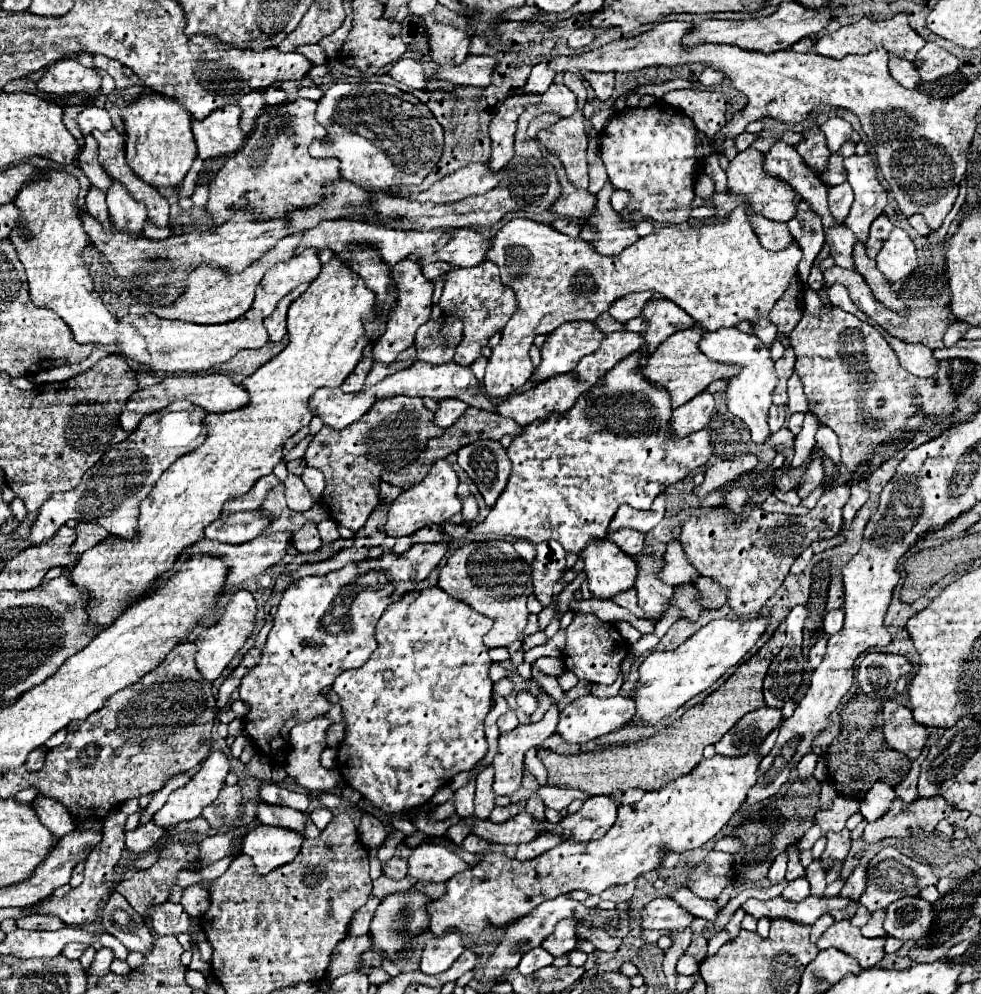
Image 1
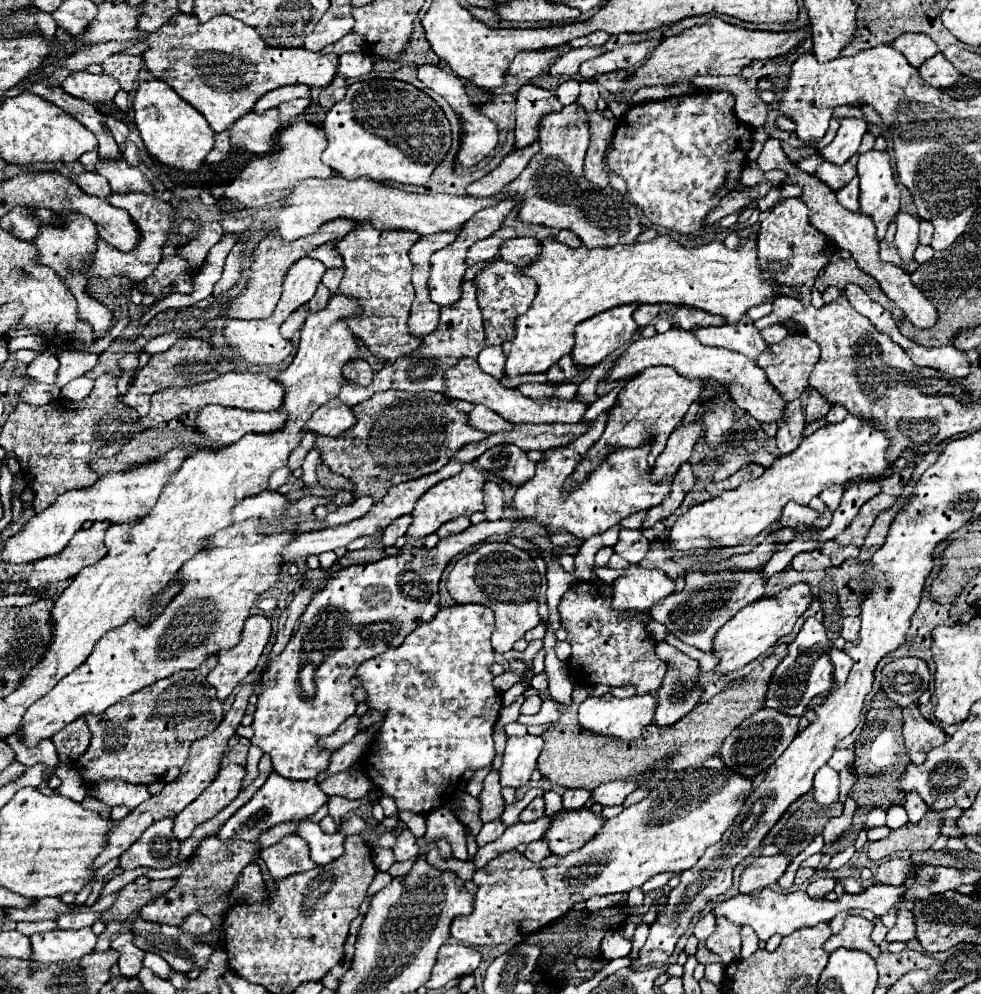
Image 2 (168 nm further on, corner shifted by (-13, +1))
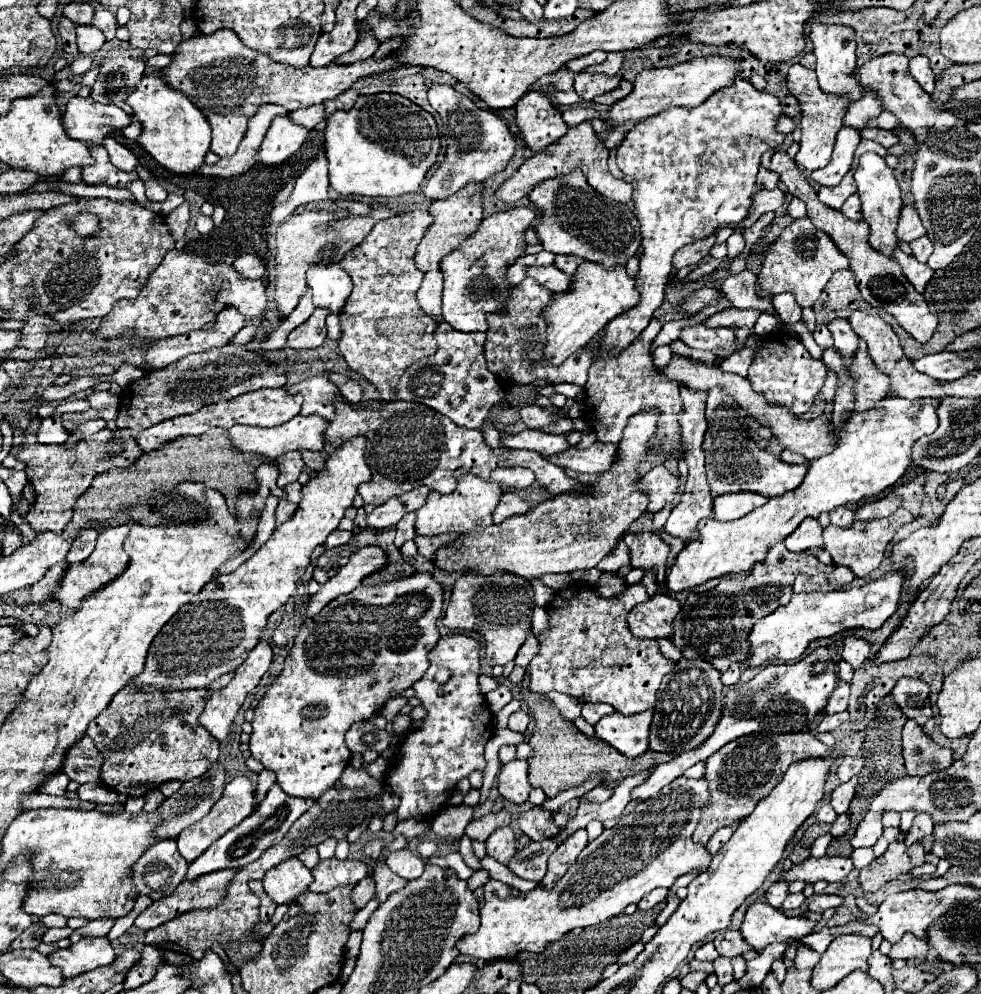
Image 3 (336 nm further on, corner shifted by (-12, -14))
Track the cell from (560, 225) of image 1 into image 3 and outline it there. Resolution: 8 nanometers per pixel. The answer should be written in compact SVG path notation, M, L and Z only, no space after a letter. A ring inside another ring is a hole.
M554 256L556 268L560 268L562 272L566 272L566 274L570 274L570 276L576 272L576 268L578 268L580 262L582 262L582 260L580 260L578 256Z

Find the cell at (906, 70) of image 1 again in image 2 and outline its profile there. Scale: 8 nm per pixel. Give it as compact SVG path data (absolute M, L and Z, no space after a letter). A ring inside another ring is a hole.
M941 53L933 55L927 63L923 63L923 67L919 69L919 73L921 73L921 77L923 77L925 83L929 83L933 87L939 87L939 89L951 87L951 85L955 85L961 79L961 71L955 69L945 59L945 55L941 55Z

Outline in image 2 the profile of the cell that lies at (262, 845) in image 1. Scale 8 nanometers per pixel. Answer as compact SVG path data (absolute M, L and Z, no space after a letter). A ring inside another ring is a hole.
M289 835L289 837L281 839L277 845L265 847L261 851L261 859L265 861L269 873L277 881L317 867L315 861L311 861L307 843L299 835Z

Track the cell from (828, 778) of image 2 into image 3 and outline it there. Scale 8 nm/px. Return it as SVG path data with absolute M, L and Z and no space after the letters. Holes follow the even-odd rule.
M824 802L824 804L820 806L820 810L816 812L816 822L822 822L822 824L834 824L834 820L836 820L834 808L830 806L830 802Z

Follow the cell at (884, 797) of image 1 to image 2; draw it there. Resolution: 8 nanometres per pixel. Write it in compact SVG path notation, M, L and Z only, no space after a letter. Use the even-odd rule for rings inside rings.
M893 805L887 809L887 827L889 829L899 829L905 823L907 823L907 811L903 805Z

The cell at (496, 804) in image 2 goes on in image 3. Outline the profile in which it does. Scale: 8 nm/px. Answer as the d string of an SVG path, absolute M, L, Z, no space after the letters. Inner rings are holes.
M500 810L500 812L490 812L478 820L472 820L468 826L466 826L466 836L472 838L472 840L480 840L480 842L486 842L488 836L502 828L502 826L508 826L510 824L510 814L506 810Z

